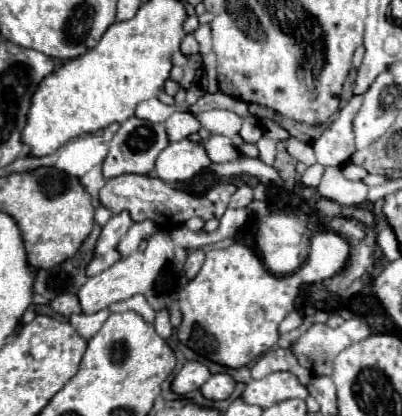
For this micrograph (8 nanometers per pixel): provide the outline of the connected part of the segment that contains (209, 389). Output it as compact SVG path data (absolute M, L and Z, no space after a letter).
M218 372L212 374L212 378L202 386L202 394L210 400L224 400L234 392L234 388L236 388L234 378L226 372Z

